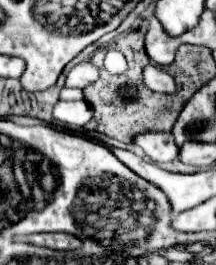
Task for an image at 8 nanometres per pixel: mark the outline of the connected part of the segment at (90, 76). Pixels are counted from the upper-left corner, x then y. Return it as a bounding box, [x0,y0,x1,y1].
[66,61,98,87]

